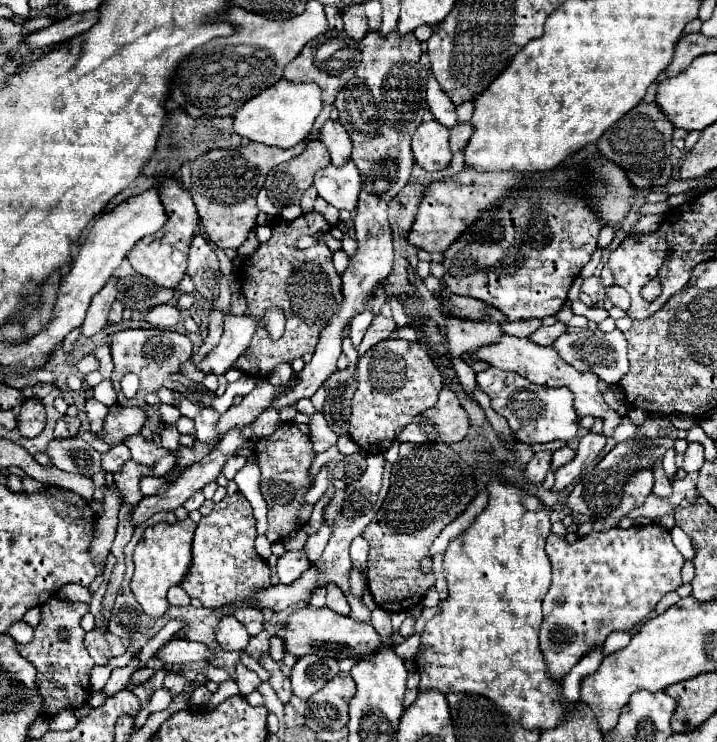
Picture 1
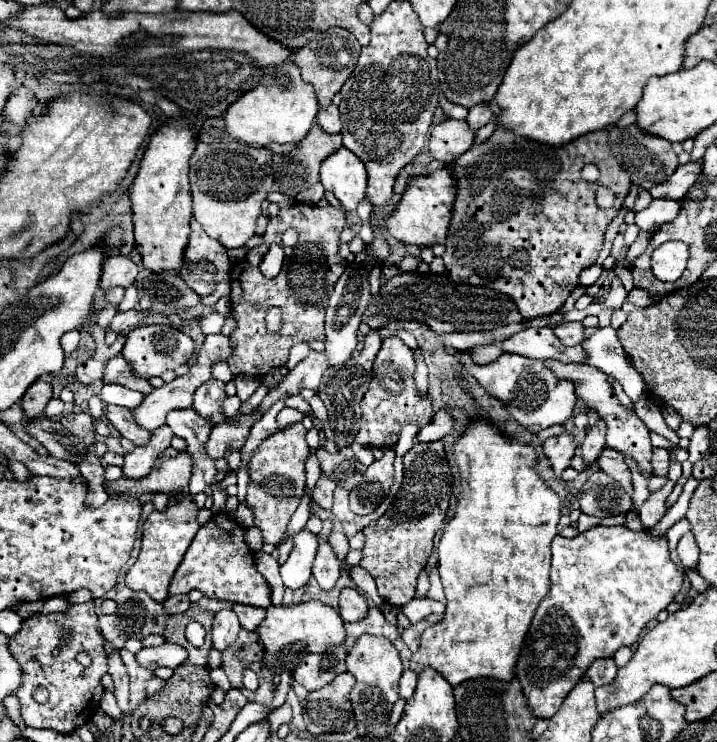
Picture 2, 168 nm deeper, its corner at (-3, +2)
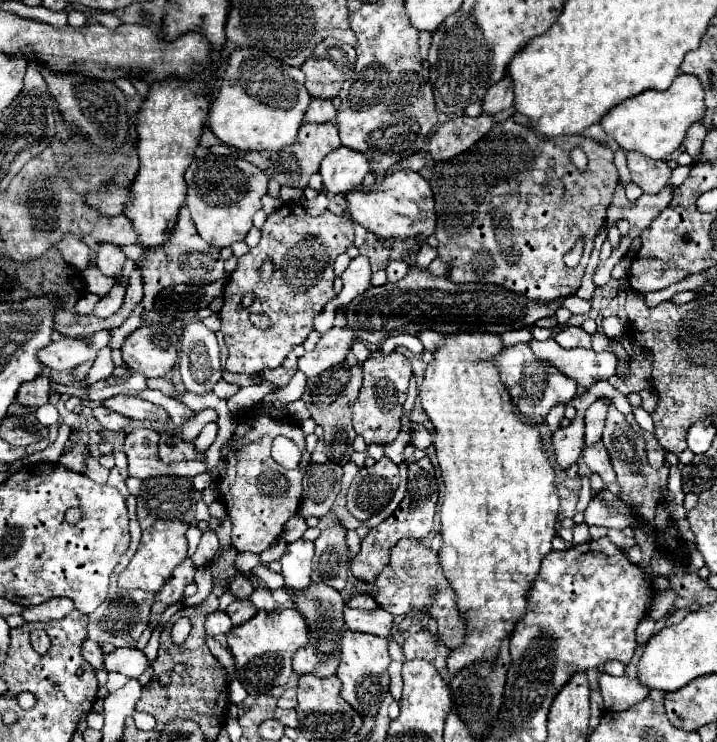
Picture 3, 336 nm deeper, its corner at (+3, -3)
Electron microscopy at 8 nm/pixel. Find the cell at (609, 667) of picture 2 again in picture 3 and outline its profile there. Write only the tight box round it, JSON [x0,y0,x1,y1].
[600,673,650,711]

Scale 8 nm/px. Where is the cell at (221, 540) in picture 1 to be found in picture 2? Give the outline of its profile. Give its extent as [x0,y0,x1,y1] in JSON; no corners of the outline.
[170,512,272,608]

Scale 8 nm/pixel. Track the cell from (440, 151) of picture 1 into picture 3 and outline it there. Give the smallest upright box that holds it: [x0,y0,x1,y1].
[428,113,494,161]

